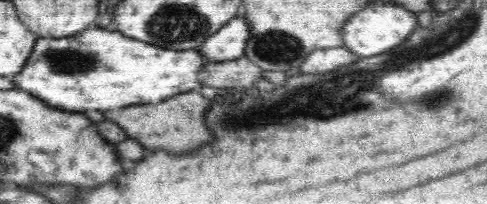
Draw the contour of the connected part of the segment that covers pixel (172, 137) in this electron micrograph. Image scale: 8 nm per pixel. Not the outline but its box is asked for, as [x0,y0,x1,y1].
[104,90,210,152]

